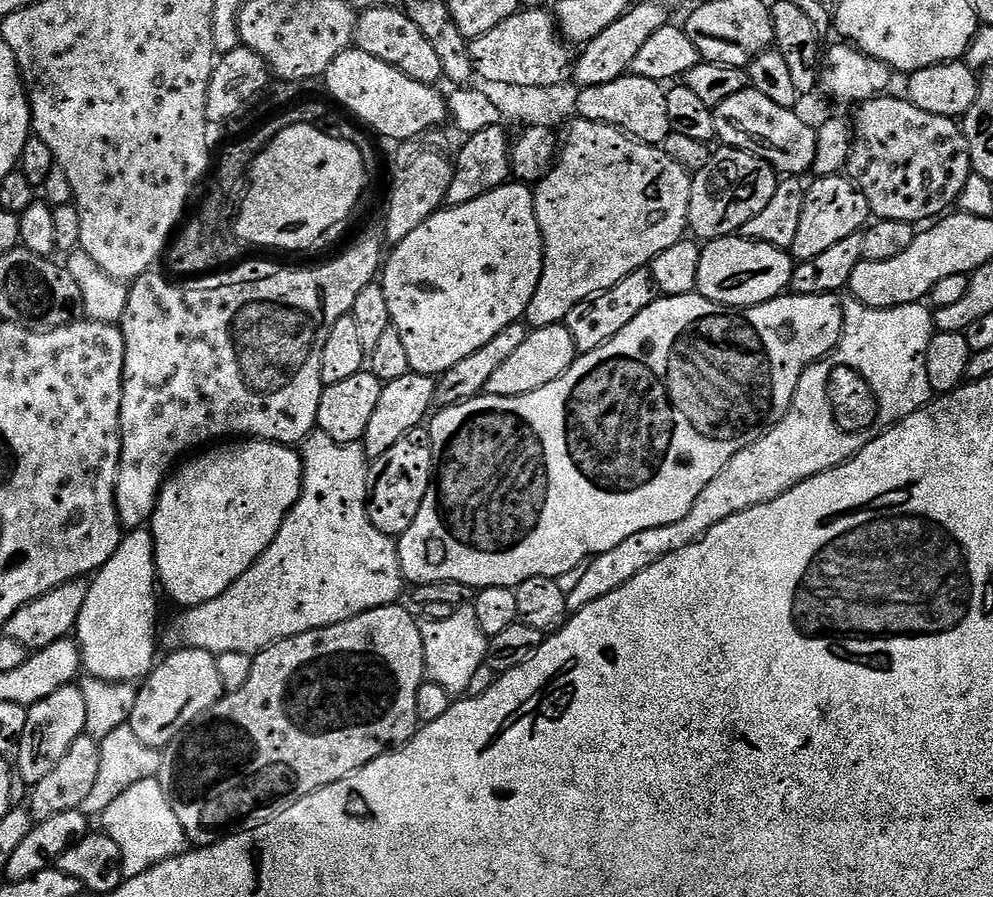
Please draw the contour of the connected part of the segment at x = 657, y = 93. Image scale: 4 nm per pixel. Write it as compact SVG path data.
M625 74L614 82L606 82L606 86L580 88L576 116L595 124L614 126L633 140L641 140L643 144L660 146L673 132L670 126L670 114L666 110L667 97L665 85L661 81Z

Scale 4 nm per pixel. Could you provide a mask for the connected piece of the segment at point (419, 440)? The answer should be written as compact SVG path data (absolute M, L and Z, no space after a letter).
M421 426L410 430L386 454L371 461L368 474L368 513L370 522L382 530L382 534L399 538L414 518L418 518L418 510L422 510L422 498L426 498L426 490L432 484L434 461L432 459L432 433Z

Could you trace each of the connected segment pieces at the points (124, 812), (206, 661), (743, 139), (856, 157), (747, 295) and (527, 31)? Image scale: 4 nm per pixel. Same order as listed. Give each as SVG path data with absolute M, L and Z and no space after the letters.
M159 779L130 786L130 790L123 792L111 806L106 806L102 823L102 831L114 838L122 853L125 877L146 874L146 870L158 866L158 862L183 854L190 844L188 835L182 830L182 822L178 822L174 810L170 810L170 802L166 802Z
M186 647L172 650L139 685L137 702L130 719L134 734L138 734L138 739L146 742L146 746L163 750L183 728L210 710L210 706L218 703L223 695L222 678L218 678L216 657L212 653Z
M749 86L742 89L738 94L734 94L734 98L726 98L726 102L722 102L715 108L714 126L716 127L716 140L719 141L721 145L729 148L737 148L738 150L746 150L750 154L754 154L758 158L762 158L769 166L771 166L771 168L776 169L777 173L783 174L785 177L800 178L805 175L803 172L806 172L806 174L812 172L812 163L814 162L814 154L816 153L816 128L813 127L813 125L808 125L798 113L799 111L777 106L775 102L770 102L770 98L766 98L766 94L758 94L758 90L754 90Z
M892 95L875 96L855 109L854 139L846 175L858 190L862 190L862 194L866 194L869 213L876 220L919 224L924 220L943 217L959 201L963 187L973 176L970 146L964 137L964 129L956 120L926 114L926 110L918 110L918 106L906 98L900 97L899 100Z
M739 234L707 241L700 249L696 292L728 308L749 308L781 295L791 285L794 261L785 249L746 240Z
M525 7L516 12L506 22L498 22L494 30L486 30L477 40L469 43L473 65L478 66L481 81L506 82L507 85L550 87L569 83L574 67L574 52L560 35L555 15L543 7Z

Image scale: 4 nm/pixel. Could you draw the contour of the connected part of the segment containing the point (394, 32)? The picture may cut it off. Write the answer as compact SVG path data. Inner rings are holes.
M390 5L378 6L374 9L361 11L356 17L356 35L354 37L355 47L360 48L373 58L382 58L382 62L392 64L402 74L414 78L423 84L435 85L444 75L442 62L430 46L430 41L418 26L408 17L403 7L392 7Z

